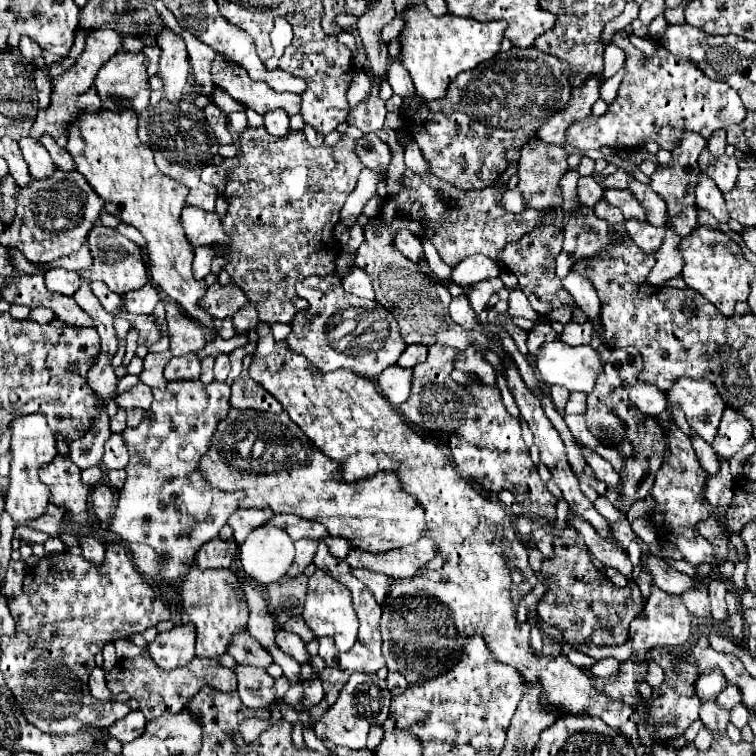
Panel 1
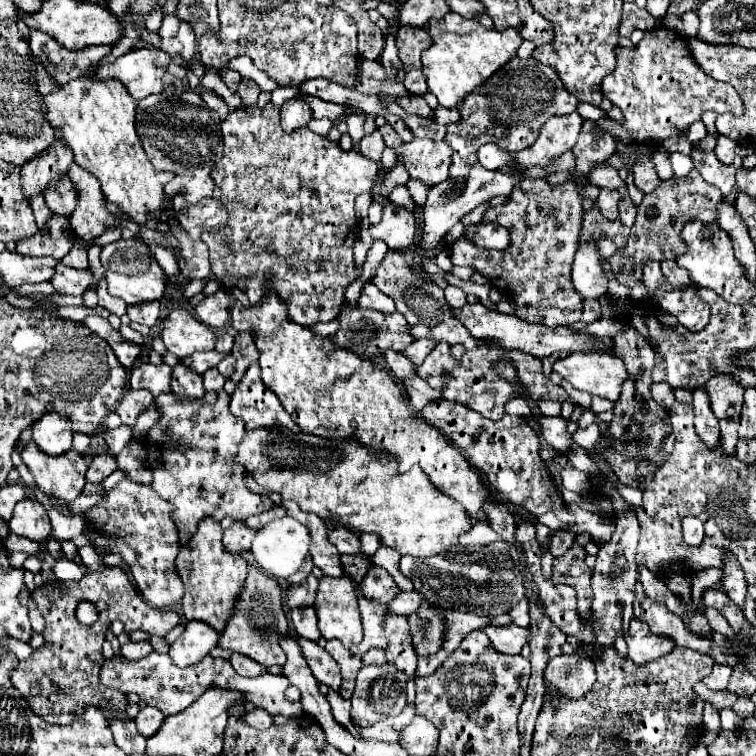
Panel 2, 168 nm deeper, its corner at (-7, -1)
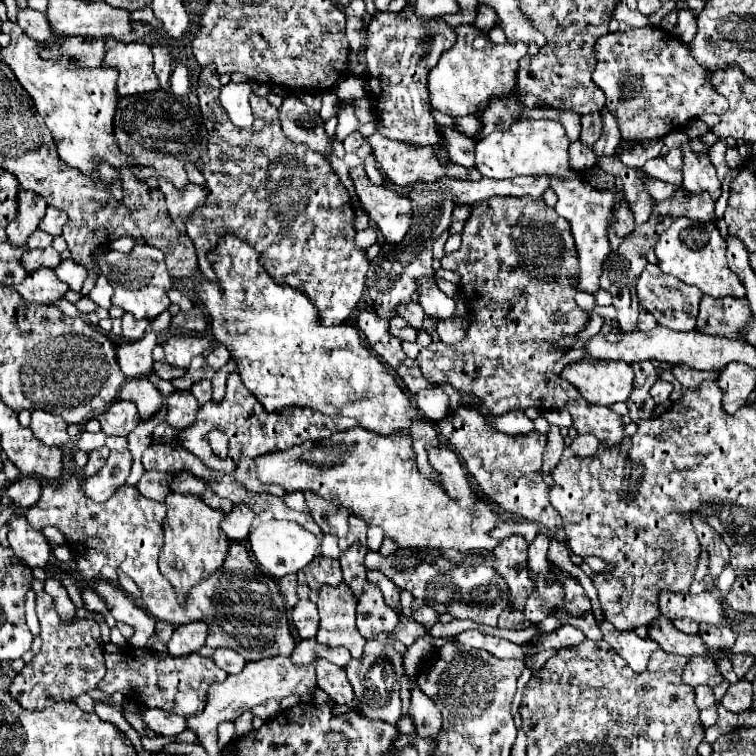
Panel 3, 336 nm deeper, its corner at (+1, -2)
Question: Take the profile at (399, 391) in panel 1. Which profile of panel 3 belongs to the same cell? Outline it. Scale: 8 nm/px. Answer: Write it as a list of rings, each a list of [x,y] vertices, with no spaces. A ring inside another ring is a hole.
[[[442,389],[420,391],[416,399],[418,409],[430,419],[442,419],[448,413],[448,395]]]

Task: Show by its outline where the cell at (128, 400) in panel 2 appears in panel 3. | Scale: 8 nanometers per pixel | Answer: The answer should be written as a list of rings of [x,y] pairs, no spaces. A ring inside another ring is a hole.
[[[116,401],[106,413],[96,417],[106,435],[128,435],[136,427],[136,407],[128,401]]]

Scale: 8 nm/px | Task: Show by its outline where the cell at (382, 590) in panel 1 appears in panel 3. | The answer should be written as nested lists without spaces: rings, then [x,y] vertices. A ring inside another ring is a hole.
[[[424,605],[424,607],[418,609],[418,611],[412,611],[410,607],[406,607],[406,609],[402,609],[402,615],[410,615],[410,617],[414,617],[414,619],[418,619],[418,623],[420,623],[426,631],[430,631],[432,625],[440,621],[440,615],[438,615],[434,609],[430,609],[428,605]]]

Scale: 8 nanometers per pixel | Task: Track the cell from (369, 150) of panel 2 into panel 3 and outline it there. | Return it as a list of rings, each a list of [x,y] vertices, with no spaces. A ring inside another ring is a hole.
[[[354,131],[354,133],[350,133],[344,141],[342,141],[342,145],[344,145],[344,149],[346,149],[346,153],[354,153],[360,145],[364,143],[364,137],[358,133],[358,131]]]

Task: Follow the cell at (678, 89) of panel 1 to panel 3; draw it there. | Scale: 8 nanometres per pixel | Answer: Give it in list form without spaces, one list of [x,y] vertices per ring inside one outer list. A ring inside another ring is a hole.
[[[628,27],[608,33],[596,43],[598,65],[592,73],[594,83],[606,93],[606,107],[616,113],[622,139],[646,141],[668,135],[672,129],[698,119],[704,113],[726,113],[728,103],[716,93],[688,47],[674,35],[658,27]]]

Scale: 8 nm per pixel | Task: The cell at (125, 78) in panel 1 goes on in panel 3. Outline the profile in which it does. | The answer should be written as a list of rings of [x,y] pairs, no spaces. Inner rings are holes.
[[[106,39],[106,57],[102,61],[102,67],[116,67],[120,77],[118,77],[118,93],[120,95],[136,95],[144,91],[156,91],[158,77],[152,69],[152,53],[146,43],[118,43],[116,39]]]

